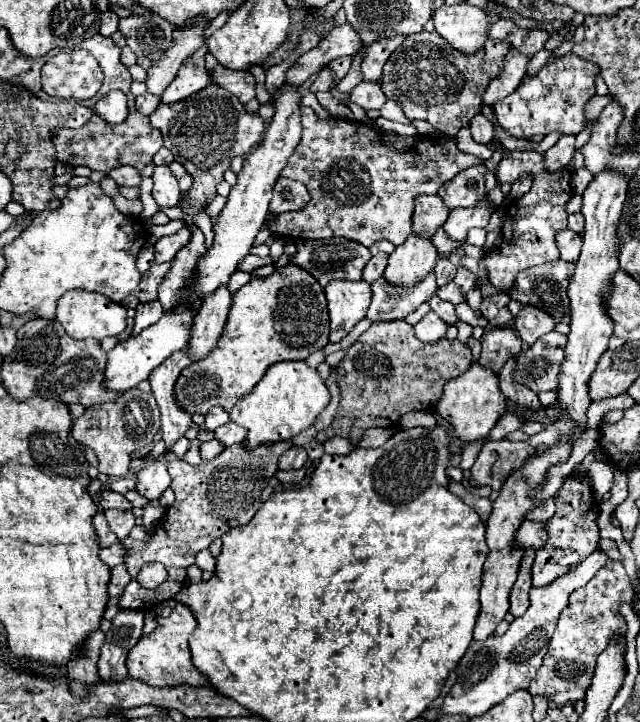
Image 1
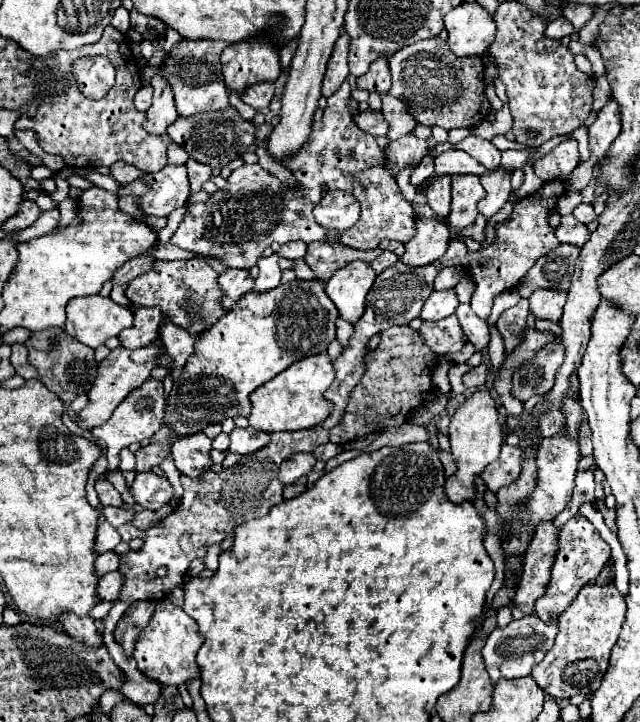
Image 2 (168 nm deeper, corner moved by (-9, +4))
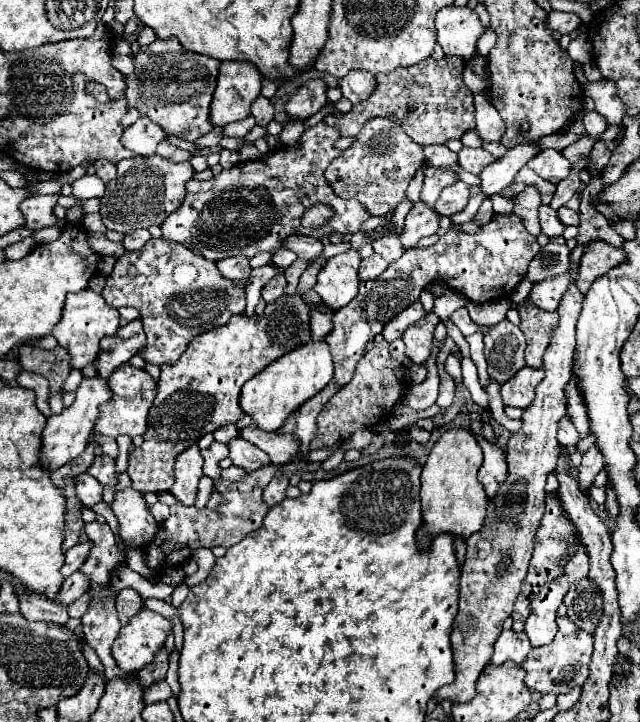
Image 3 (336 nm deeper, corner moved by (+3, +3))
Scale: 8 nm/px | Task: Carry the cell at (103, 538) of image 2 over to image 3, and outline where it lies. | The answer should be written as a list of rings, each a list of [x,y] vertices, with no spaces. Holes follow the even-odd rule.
[[[82,540],[66,552],[66,564],[62,566],[64,578],[70,576],[74,570],[78,570],[84,564],[84,558],[88,556],[88,548],[92,548],[92,544],[86,544],[86,540]]]

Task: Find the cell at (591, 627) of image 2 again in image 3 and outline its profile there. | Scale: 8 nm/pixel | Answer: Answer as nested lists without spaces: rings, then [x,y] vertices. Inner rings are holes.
[[[568,616],[558,618],[558,632],[556,638],[548,646],[532,648],[528,654],[528,660],[524,662],[524,684],[540,694],[566,694],[568,690],[576,686],[584,686],[584,680],[588,680],[588,664],[592,658],[592,640],[594,636],[572,624]]]

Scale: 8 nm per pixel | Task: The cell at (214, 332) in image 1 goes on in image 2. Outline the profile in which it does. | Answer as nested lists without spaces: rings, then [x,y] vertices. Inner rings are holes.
[[[228,269],[218,277],[220,289],[224,293],[222,305],[228,311],[242,295],[254,289],[254,279],[250,277],[248,269]]]

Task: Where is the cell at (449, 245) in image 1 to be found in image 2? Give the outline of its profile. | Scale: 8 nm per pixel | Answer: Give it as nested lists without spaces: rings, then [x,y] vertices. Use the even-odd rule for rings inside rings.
[[[452,175],[452,209],[448,215],[450,231],[474,223],[480,199],[484,199],[484,187],[480,185],[478,175]]]

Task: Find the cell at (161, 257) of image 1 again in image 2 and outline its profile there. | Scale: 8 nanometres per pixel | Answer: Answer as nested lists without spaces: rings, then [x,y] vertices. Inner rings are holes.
[[[344,81],[342,87],[332,97],[328,97],[324,117],[312,123],[308,141],[284,163],[284,167],[290,169],[296,179],[294,187],[282,183],[260,165],[242,165],[230,173],[226,189],[218,189],[214,193],[200,189],[190,193],[186,199],[188,209],[170,243],[202,257],[214,257],[226,267],[242,269],[254,267],[264,257],[268,247],[298,239],[304,243],[332,241],[354,249],[376,249],[382,239],[396,239],[406,243],[412,239],[416,213],[402,197],[396,179],[370,165],[380,163],[380,159],[384,159],[384,153],[376,145],[376,139],[364,133],[352,121],[350,85]],[[332,189],[350,189],[350,193],[360,201],[360,221],[346,231],[324,229],[312,215],[314,205],[320,203],[326,191]]]

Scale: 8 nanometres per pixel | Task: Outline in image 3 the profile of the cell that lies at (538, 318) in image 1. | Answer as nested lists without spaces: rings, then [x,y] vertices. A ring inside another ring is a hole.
[[[560,274],[552,280],[542,280],[540,284],[534,284],[526,302],[540,308],[540,310],[546,310],[546,312],[554,312],[558,308],[558,302],[562,298],[562,294],[566,292],[570,284],[570,276],[568,274]]]

